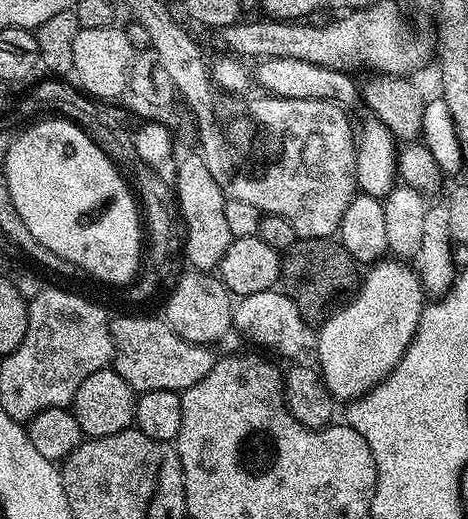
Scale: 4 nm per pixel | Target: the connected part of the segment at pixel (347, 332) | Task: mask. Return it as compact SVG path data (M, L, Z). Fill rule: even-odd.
M379 260L373 263L367 274L365 271L353 297L317 327L316 366L335 400L360 398L385 380L404 356L418 330L424 305L422 281L407 263L406 267L402 262L405 261Z

